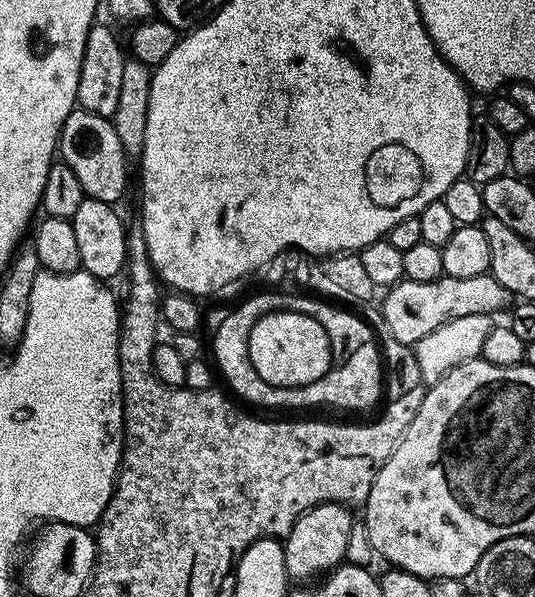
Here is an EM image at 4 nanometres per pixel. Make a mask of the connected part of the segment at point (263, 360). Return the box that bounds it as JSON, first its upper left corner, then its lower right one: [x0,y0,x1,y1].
[248,312,333,388]

